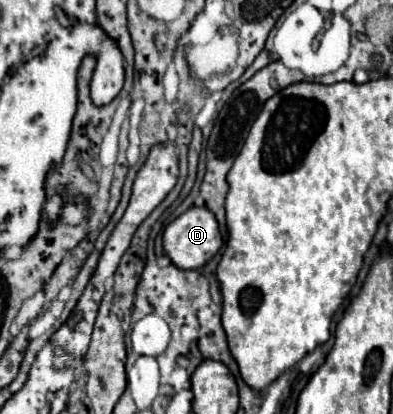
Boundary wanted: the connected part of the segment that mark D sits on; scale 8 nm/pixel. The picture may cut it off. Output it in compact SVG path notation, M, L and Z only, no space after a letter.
M191 207L183 215L179 215L175 221L171 221L163 233L163 249L167 257L179 265L179 269L199 269L207 261L213 259L213 255L221 249L223 237L219 233L219 223L207 207Z

